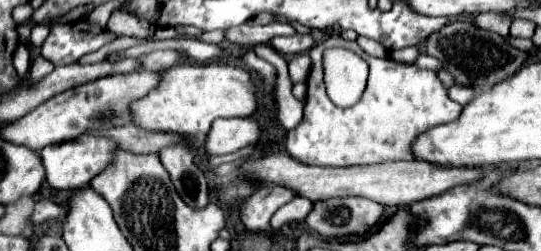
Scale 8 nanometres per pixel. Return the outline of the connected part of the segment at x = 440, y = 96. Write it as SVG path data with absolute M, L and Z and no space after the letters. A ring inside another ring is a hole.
M339 35L315 43L311 51L313 57L311 73L307 79L307 99L303 107L301 123L287 131L285 147L289 155L307 165L325 167L351 167L351 165L375 165L385 161L415 159L411 145L419 133L429 131L439 123L453 121L461 115L461 105L449 99L447 87L437 77L437 71L421 69L417 65L397 63L393 59L377 59L361 51L355 41L345 41ZM327 47L343 47L355 51L369 65L369 83L363 99L347 109L337 109L327 97L323 80L323 51Z

